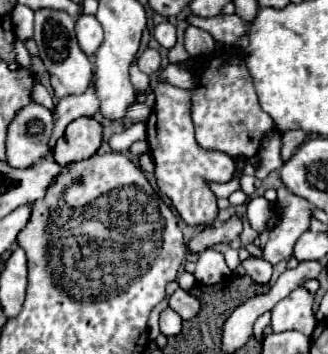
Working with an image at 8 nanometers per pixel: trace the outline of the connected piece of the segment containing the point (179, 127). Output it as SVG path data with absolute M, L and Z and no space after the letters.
M159 81L155 85L157 103L147 119L147 145L149 153L155 163L155 181L177 209L177 215L191 227L211 227L219 207L217 197L211 191L209 183L229 181L235 171L235 161L223 151L207 151L199 147L195 141L193 121L191 121L191 105L193 105L193 91L179 89L167 81Z

